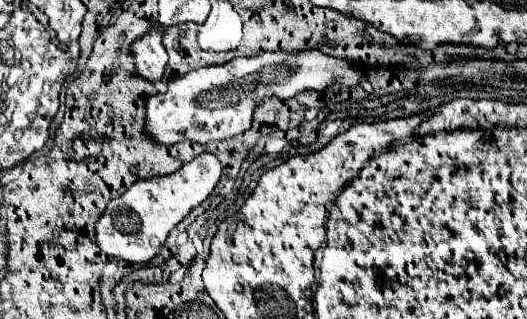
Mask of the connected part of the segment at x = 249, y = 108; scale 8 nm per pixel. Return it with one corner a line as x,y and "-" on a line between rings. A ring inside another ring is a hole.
266,52
252,58
234,58
222,66
206,66
200,70
186,72
182,78
170,80
158,94
146,98
146,118
144,118
144,134
162,144
172,146
182,140
192,140
200,144
208,144
212,140
226,140
246,132
252,126
254,106
260,104
264,96
280,96
280,100
288,100
302,90
324,90
330,84
340,84
344,88
352,88
362,84
364,74
348,60
332,60
332,56
324,56
322,52

